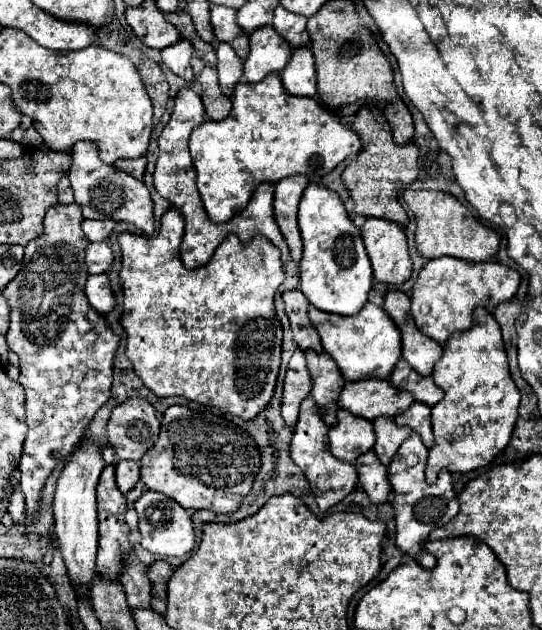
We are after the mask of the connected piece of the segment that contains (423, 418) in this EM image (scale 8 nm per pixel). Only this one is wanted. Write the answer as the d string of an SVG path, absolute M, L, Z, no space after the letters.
M413 401L409 409L405 409L403 413L395 417L395 423L411 427L415 433L421 435L427 449L433 447L435 441L433 441L433 431L431 431L431 407L429 405L421 401Z

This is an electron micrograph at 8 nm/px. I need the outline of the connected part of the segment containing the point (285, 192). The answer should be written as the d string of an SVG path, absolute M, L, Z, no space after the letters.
M293 175L275 183L275 219L289 245L293 261L299 261L303 253L303 243L297 227L297 207L307 183L307 175Z

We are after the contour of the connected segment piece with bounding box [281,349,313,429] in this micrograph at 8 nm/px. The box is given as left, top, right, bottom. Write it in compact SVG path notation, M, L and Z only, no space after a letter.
M297 349L289 361L289 371L285 377L285 391L283 391L283 405L281 405L281 415L291 429L297 423L299 405L309 395L311 387L313 385L309 379L307 363L305 363L305 353Z

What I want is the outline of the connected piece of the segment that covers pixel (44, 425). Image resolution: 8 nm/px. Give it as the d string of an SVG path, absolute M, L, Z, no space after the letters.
M57 203L49 207L43 219L43 235L25 247L25 259L19 275L1 291L11 305L11 325L5 337L9 349L19 355L21 375L17 381L23 385L27 395L25 409L29 431L25 435L21 455L21 489L27 499L29 513L37 509L41 487L45 485L45 479L51 475L53 467L67 461L79 439L85 435L85 429L97 409L107 403L113 383L113 359L121 341L119 335L109 329L105 317L93 311L85 299L83 287L85 279L89 277L89 271L85 271L85 247L89 245L89 239L85 239L85 233L81 231L83 219L85 217L81 215L81 207L77 203Z

